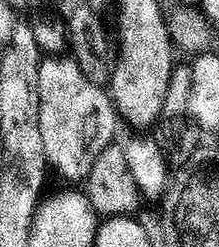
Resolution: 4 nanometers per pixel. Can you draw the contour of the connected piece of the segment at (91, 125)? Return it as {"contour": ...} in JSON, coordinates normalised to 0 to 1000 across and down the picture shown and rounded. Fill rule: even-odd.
{"contour":[[[320,235],[196,239],[174,263],[169,348],[183,575],[201,575],[215,668],[301,729],[388,733],[429,636],[530,567],[521,530],[548,494],[507,393]]]}

